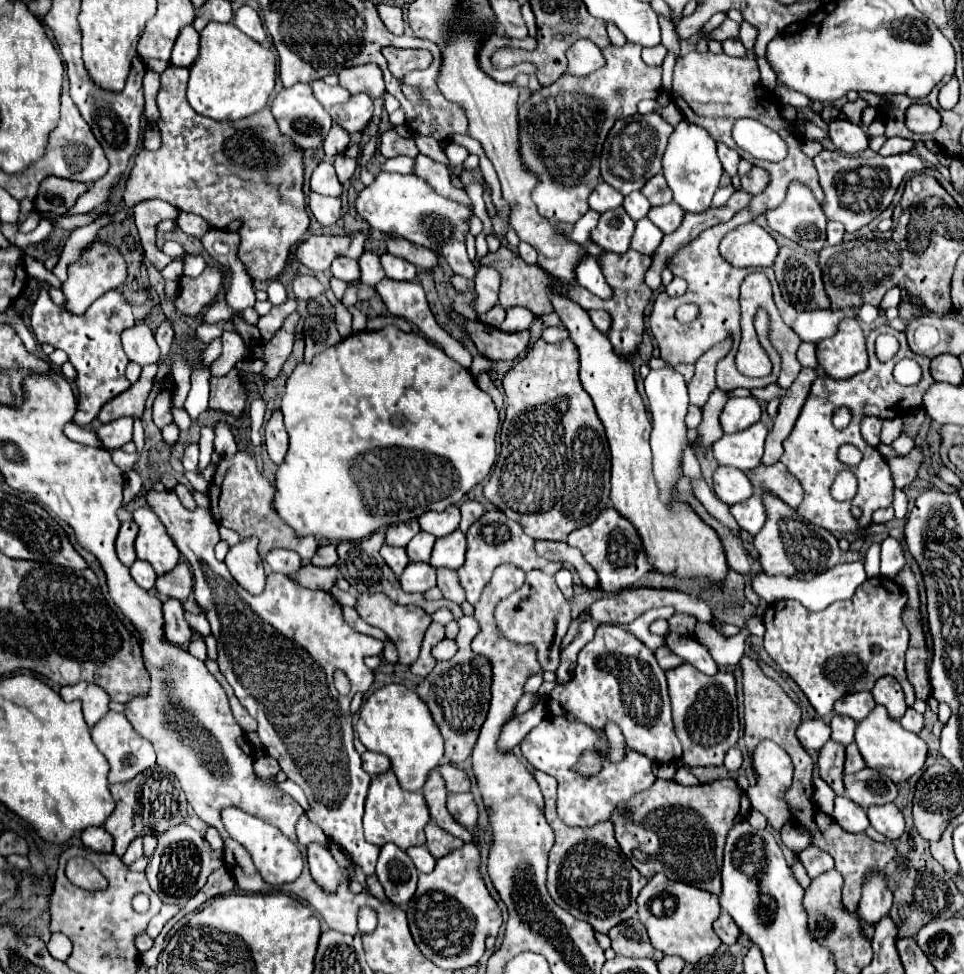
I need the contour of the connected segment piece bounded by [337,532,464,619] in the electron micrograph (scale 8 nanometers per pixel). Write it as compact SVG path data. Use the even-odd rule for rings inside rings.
M375 532L373 536L369 538L363 538L363 540L355 540L355 542L339 542L337 544L337 554L339 554L339 572L341 576L353 586L355 592L383 592L387 594L393 602L397 604L415 604L419 606L421 610L425 610L427 614L433 614L437 608L447 607L455 619L461 618L464 613L459 604L448 601L447 599L442 598L441 600L427 600L423 594L407 594L401 590L399 586L399 580L397 576L391 572L391 568L385 564L385 560L381 558L379 550L381 546L385 544L385 534L381 532Z

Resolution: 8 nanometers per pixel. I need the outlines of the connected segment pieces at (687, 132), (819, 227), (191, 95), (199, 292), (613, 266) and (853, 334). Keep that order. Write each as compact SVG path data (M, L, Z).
M683 118L665 148L663 154L663 176L673 192L673 202L677 202L685 212L703 212L711 206L711 198L719 188L719 180L723 174L723 166L717 156L715 140L703 130L699 124Z
M799 182L789 186L781 206L767 212L767 222L771 230L801 244L807 250L819 252L825 246L827 218L811 190Z
M211 22L205 26L201 30L201 50L199 34L193 30L193 26L185 26L175 40L171 62L175 66L191 66L187 100L197 114L209 116L213 120L239 120L259 112L267 104L267 98L275 86L273 52L247 34L239 32L231 22Z
M205 268L197 278L181 276L179 278L181 296L177 296L175 300L177 310L187 312L189 316L199 314L207 304L213 302L221 282L223 282L223 274L217 268Z
M627 250L625 254L615 254L615 252L607 252L599 258L601 266L603 266L603 274L609 282L609 286L613 288L613 298L603 302L603 310L611 314L611 328L607 332L609 342L613 344L615 352L621 354L623 358L631 358L633 354L639 352L641 340L643 340L643 312L651 300L651 288L647 288L647 284L643 282L643 276L647 272L647 268L651 266L651 256L639 254L637 250Z
M855 318L839 322L839 332L817 342L817 360L825 374L833 378L851 378L867 368L865 336Z

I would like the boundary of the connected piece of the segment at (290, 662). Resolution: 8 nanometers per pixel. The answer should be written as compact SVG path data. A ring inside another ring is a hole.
M149 490L145 494L145 500L167 528L167 534L179 548L181 556L191 566L195 582L193 598L199 610L205 612L211 624L211 632L217 638L219 670L233 686L235 696L245 706L245 710L259 722L257 736L265 752L279 762L289 780L303 788L309 800L309 810L305 812L305 816L315 822L327 836L331 836L351 856L351 862L359 864L367 876L375 874L379 846L365 842L361 826L363 804L371 776L361 770L361 758L353 748L349 702L355 692L367 692L373 684L373 670L369 670L363 660L369 654L381 654L383 642L353 630L343 620L341 606L329 592L303 588L283 574L269 574L263 594L251 596L231 578L227 566L213 554L213 548L219 542L219 532L215 518L211 518L211 510L187 510L173 490ZM335 670L345 672L351 682L351 694L343 696L337 692L333 684Z

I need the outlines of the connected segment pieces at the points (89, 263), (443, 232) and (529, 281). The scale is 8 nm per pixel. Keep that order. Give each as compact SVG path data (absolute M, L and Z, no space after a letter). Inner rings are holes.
M95 240L81 256L81 260L77 260L75 264L69 266L69 278L63 282L63 294L67 298L67 310L71 310L73 314L83 314L97 298L101 298L105 292L119 288L127 278L127 270L125 270L125 260L123 256L117 252L117 248L103 244L99 240Z
M381 172L375 182L363 188L355 202L357 214L371 226L383 232L397 234L417 246L425 246L441 254L455 274L463 278L475 276L475 266L465 250L465 232L469 230L471 210L463 204L447 200L431 190L427 182L417 176Z
M501 246L495 254L487 254L485 258L481 258L483 264L493 266L499 274L501 274L501 292L499 292L499 304L503 308L511 308L511 306L523 306L529 308L535 314L549 314L551 312L551 294L563 294L569 300L575 300L575 294L567 292L567 282L557 280L555 276L549 276L539 264L525 264L523 258L519 254L515 254L513 250L509 250L507 246Z

